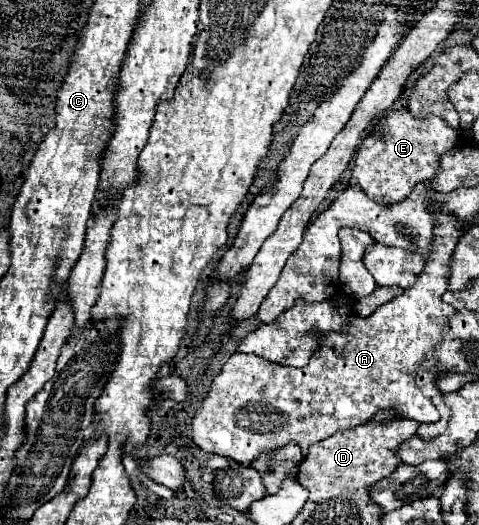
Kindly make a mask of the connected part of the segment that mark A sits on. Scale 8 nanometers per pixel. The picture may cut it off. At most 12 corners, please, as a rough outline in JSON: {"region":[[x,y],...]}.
{"region":[[438,203],[418,281],[324,333],[302,369],[234,353],[192,419],[202,451],[248,465],[394,407],[454,313],[462,221]]}

